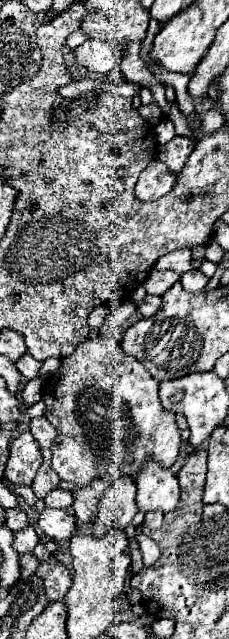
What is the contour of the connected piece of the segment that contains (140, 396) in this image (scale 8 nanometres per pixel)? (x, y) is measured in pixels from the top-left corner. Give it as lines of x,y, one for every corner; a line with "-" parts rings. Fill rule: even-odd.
120,331
90,337
88,341
80,343
72,355
62,359
60,367
54,371
44,389
44,417
58,429
58,437
52,445
52,467
58,471
60,479
72,481
76,489
112,471
122,471
122,475
136,477
146,459
154,459
164,467
172,467
180,451
182,439
176,425
176,415
160,405
158,381
152,379
152,375
138,359
124,355
120,343

